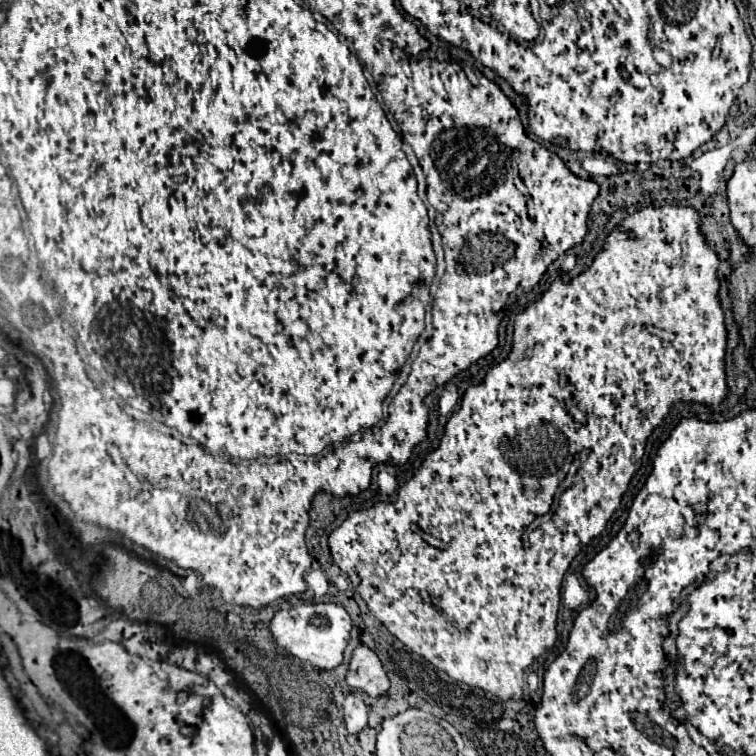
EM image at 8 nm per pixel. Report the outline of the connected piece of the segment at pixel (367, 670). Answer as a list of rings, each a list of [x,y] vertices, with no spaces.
[[[357,646],[353,650],[345,680],[351,688],[363,690],[369,696],[381,696],[389,690],[389,678],[381,666],[381,660],[367,646]]]

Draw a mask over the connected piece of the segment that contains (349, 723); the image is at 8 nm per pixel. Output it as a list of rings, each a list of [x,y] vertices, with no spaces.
[[[349,694],[345,698],[343,720],[349,734],[357,734],[367,726],[367,706],[359,694]]]

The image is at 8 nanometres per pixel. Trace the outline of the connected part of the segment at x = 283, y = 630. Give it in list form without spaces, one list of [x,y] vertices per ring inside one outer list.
[[[299,604],[275,612],[269,630],[283,650],[299,660],[311,662],[315,668],[331,670],[343,662],[343,652],[351,636],[351,618],[343,606],[337,604]]]

